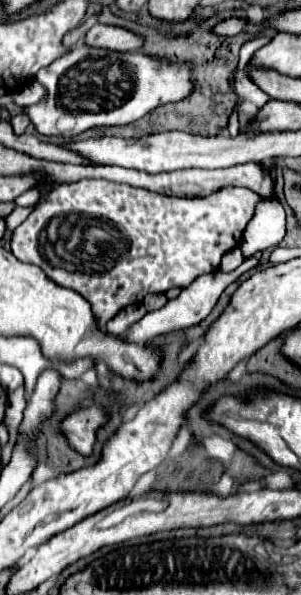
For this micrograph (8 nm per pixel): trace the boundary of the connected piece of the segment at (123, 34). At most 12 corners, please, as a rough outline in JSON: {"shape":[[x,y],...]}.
{"shape":[[97,23],[87,45],[141,51],[145,39],[123,27]]}

